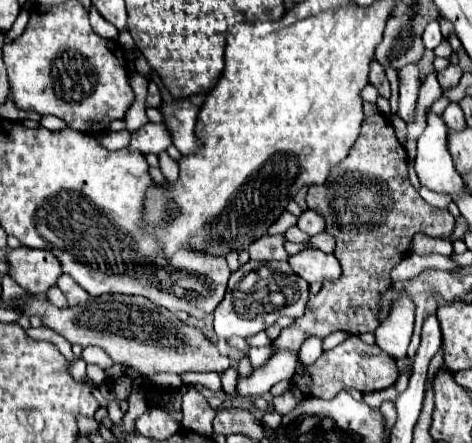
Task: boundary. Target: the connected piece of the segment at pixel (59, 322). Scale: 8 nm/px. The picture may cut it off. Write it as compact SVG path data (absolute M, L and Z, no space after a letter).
M104 294L90 298L86 304L72 308L56 308L50 302L30 296L24 304L24 314L40 314L44 326L62 334L70 344L98 346L116 364L126 364L134 368L140 376L148 378L158 372L226 372L230 360L218 352L218 348L196 328L180 322L176 314L166 308L156 306L142 296L122 296Z

